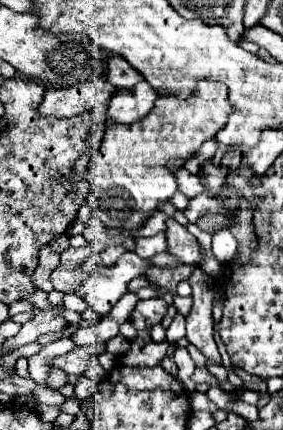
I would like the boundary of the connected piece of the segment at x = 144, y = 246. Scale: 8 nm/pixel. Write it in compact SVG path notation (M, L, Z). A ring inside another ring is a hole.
M157 233L153 237L141 237L141 239L137 239L135 253L141 259L151 259L155 253L161 253L165 249L167 249L167 237L165 237L165 233Z

